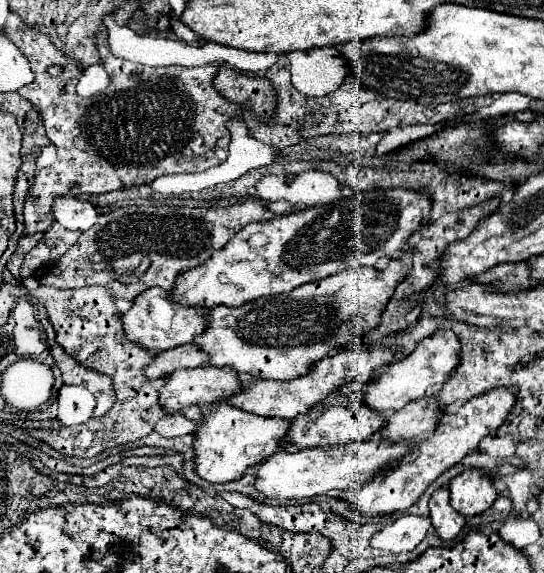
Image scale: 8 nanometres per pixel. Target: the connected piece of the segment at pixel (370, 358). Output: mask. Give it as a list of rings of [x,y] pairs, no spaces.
[[[373,348],[373,350],[341,350],[333,356],[327,356],[315,364],[311,364],[305,376],[293,380],[247,380],[241,384],[241,394],[231,394],[223,398],[229,406],[241,408],[245,412],[269,418],[283,418],[293,420],[295,416],[303,414],[313,404],[321,402],[329,392],[337,390],[345,382],[369,382],[373,378],[373,370],[391,362],[393,352],[389,348]]]

